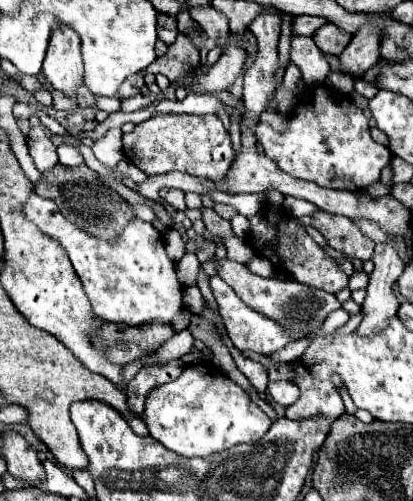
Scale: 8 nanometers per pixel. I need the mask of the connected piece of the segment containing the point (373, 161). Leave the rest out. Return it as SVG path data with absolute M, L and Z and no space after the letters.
M318 84L312 88L312 96L308 92L308 102L300 100L292 110L292 118L288 118L284 132L262 122L256 126L256 138L264 146L264 152L294 178L316 182L318 186L332 190L366 190L370 184L380 180L380 170L390 162L392 152L372 140L364 112L350 98L348 104L342 102L344 94L336 88L328 84L322 88Z

